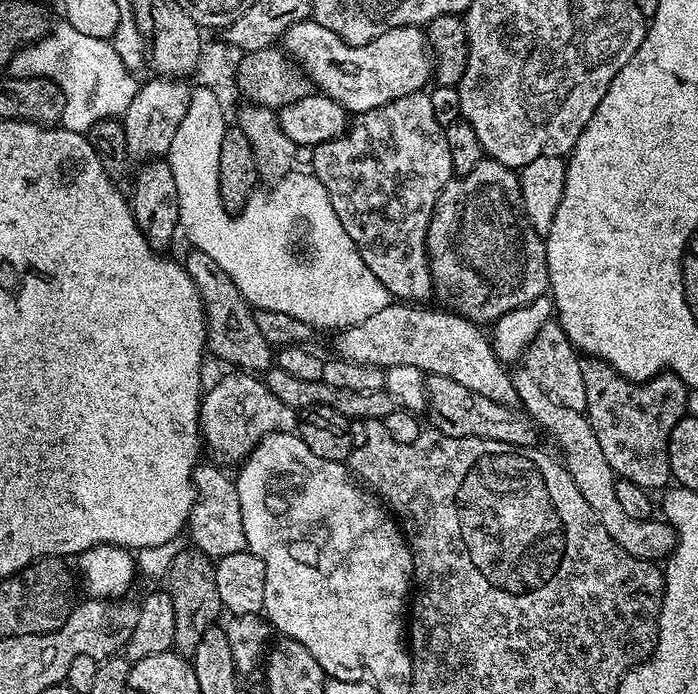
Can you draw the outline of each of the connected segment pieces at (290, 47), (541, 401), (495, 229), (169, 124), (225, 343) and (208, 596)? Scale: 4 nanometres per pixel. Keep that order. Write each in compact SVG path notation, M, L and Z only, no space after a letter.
M309 18L286 30L282 37L282 48L288 59L308 76L323 95L334 98L334 102L341 104L350 114L374 110L378 106L386 106L386 102L394 102L394 98L406 98L406 94L427 89L434 76L434 61L428 46L428 37L416 26L386 30L386 34L362 46L354 46L338 38L334 30L326 30L326 26Z
M522 366L512 372L512 381L528 418L539 425L543 431L545 428L560 443L560 448L564 451L564 456L562 455L564 469L570 474L570 478L574 478L578 490L582 492L582 498L586 498L598 522L606 526L606 534L610 534L612 541L622 546L626 554L639 560L660 562L667 558L676 547L676 532L663 518L635 521L622 510L615 494L616 480L612 467L610 462L606 462L606 454L602 454L602 446L598 446L598 438L590 426L587 415L554 402L554 398L550 398L550 394L546 394L546 390L542 390L542 386L538 386L538 382Z
M483 159L470 170L470 174L456 176L448 181L448 185L438 194L436 205L430 218L430 226L426 234L426 250L428 251L428 268L432 271L432 287L437 297L441 296L445 300L447 307L451 311L457 312L459 316L465 316L468 320L474 321L481 326L491 325L502 314L510 314L510 310L518 310L518 306L526 306L534 302L534 298L545 295L549 291L548 287L548 259L546 258L545 237L530 226L530 222L524 213L522 206L522 190L520 189L520 177L515 171L497 160Z
M151 78L139 85L127 101L128 109L122 115L126 146L133 161L159 160L167 157L170 142L178 134L178 126L186 116L186 110L192 102L193 89L187 88L180 78Z
M195 250L189 253L188 257L183 257L182 263L204 303L204 321L208 323L207 351L241 372L267 373L274 364L274 348L266 342L266 338L262 338L252 305L218 262Z
M194 546L185 547L173 560L166 575L166 591L174 602L174 648L181 656L188 658L195 652L202 634L217 623L222 616L218 598L218 582L214 582L216 566L213 557L199 552Z

